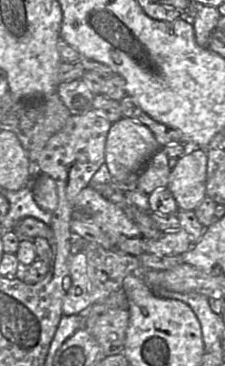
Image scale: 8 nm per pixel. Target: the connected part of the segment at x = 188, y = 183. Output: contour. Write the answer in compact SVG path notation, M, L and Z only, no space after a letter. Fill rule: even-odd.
M190 147L171 169L167 187L179 210L194 210L206 197L207 162L205 148Z

